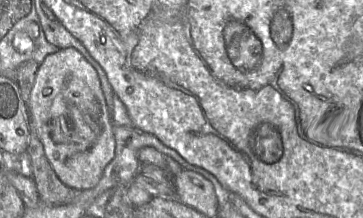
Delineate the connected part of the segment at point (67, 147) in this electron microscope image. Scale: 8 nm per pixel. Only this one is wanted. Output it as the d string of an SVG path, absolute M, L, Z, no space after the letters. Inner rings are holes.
M75 48L59 49L45 57L39 65L30 94L28 113L44 152L59 179L68 187L80 191L95 187L106 166L115 156L116 141L113 120L95 68Z

